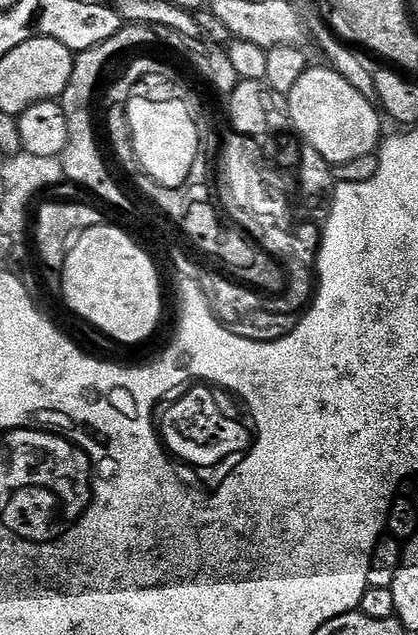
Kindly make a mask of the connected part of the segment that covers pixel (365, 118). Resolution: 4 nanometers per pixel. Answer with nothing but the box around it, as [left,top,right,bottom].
[285,68,380,167]

